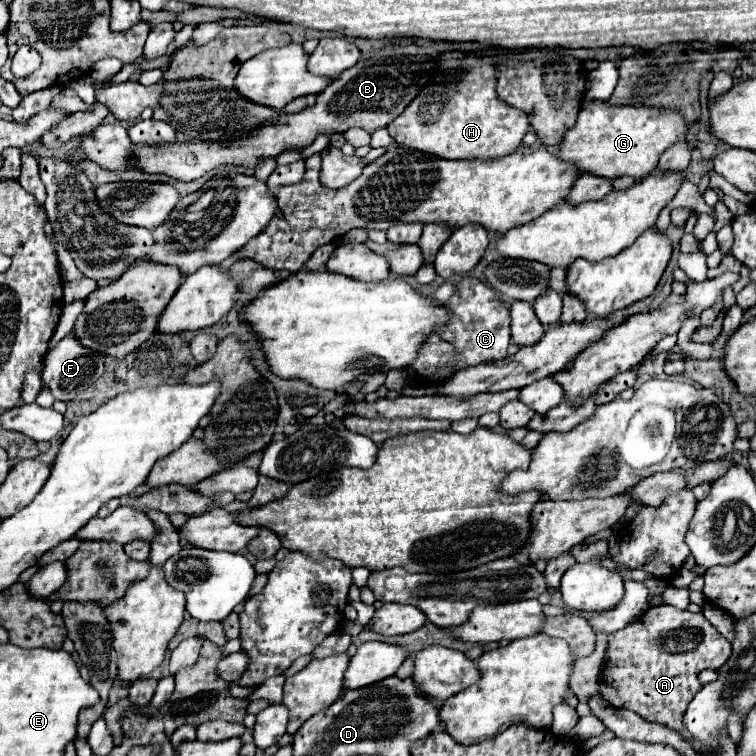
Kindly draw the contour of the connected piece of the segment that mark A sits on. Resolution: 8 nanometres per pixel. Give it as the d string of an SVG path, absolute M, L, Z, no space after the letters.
M668 604L648 608L636 622L608 636L608 664L600 672L600 694L612 706L666 724L688 738L682 728L682 714L702 688L698 672L720 668L730 658L730 652L730 642L704 618L704 614L692 614Z

